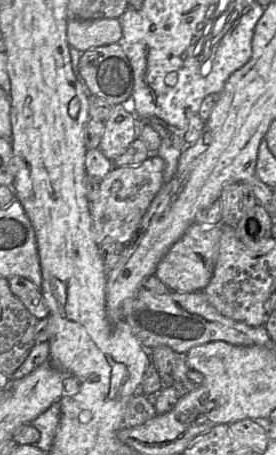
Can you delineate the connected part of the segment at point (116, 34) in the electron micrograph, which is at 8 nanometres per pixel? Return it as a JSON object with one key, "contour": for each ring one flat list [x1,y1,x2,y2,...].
{"contour":[[70,19,68,21,68,44,81,53,99,46,121,43,122,38,120,19]]}

